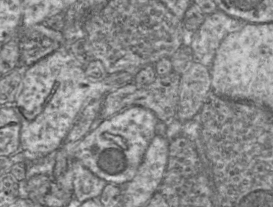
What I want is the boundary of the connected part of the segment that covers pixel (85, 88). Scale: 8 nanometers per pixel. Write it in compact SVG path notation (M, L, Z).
M61 48L35 64L25 68L20 90L16 98L16 113L21 122L20 148L34 154L54 154L63 144L73 124L85 105L96 99L104 99L105 95L132 82L134 75L122 71L107 75L103 80L93 80L85 74L83 65L79 64L67 48Z

